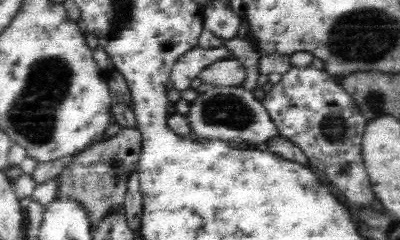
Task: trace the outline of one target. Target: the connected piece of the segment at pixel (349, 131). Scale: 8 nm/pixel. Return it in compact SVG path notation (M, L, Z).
M292 66L282 79L266 85L262 105L267 109L278 133L297 145L307 157L312 169L326 175L326 183L339 192L350 205L370 206L374 201L369 177L361 154L362 133L367 119L359 112L351 95L326 70L312 66Z

